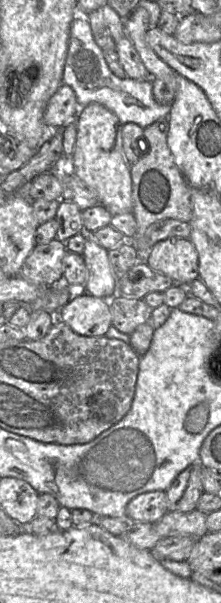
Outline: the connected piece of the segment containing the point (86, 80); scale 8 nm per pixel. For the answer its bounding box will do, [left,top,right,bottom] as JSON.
[62,18,171,129]

